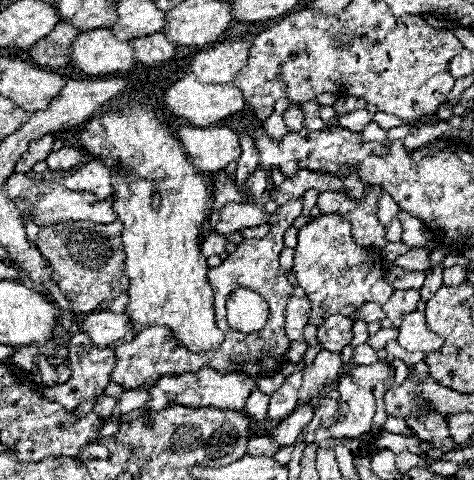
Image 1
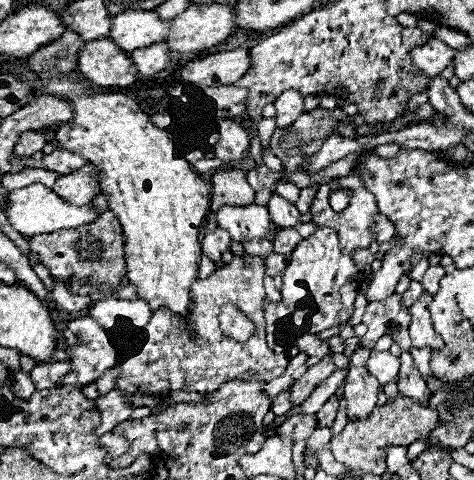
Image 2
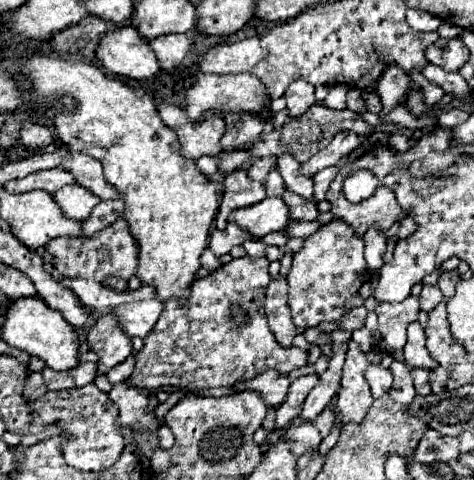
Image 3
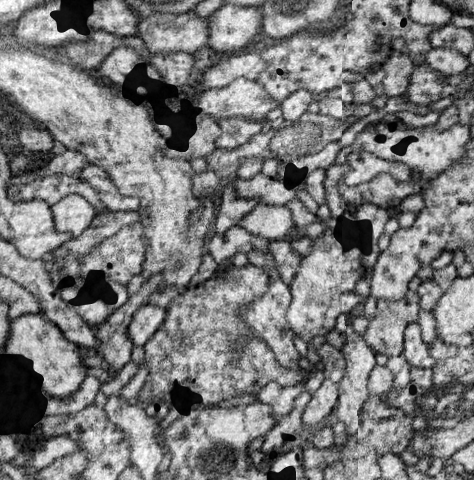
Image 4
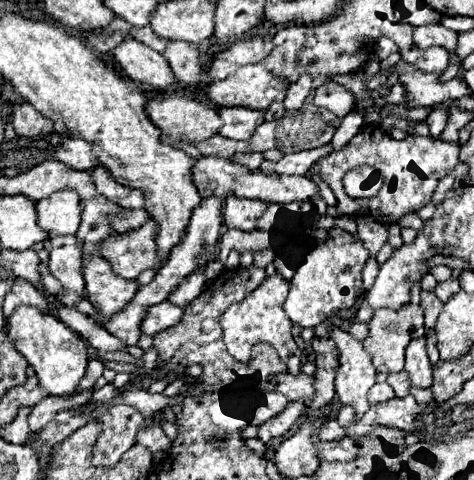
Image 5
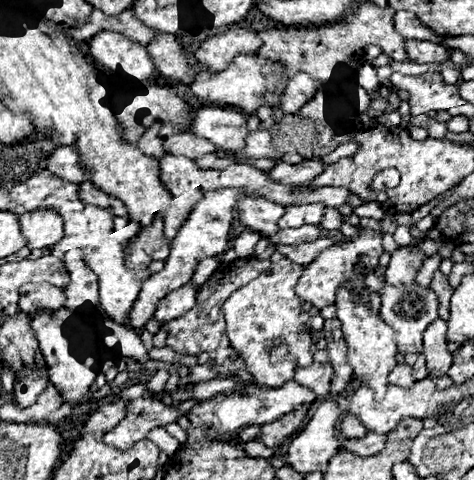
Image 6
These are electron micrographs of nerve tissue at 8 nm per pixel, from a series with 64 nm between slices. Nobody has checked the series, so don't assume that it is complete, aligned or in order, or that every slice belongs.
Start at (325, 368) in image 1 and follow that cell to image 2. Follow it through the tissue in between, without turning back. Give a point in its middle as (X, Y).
(316, 375)

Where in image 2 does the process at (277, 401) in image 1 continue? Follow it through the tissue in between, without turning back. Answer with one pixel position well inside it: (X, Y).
(281, 405)

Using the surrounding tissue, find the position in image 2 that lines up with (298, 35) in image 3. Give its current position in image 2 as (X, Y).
(293, 43)

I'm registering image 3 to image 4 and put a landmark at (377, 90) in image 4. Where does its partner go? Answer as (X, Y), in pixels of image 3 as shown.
(374, 101)

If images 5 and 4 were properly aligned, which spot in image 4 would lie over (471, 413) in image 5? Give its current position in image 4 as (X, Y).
(473, 393)

